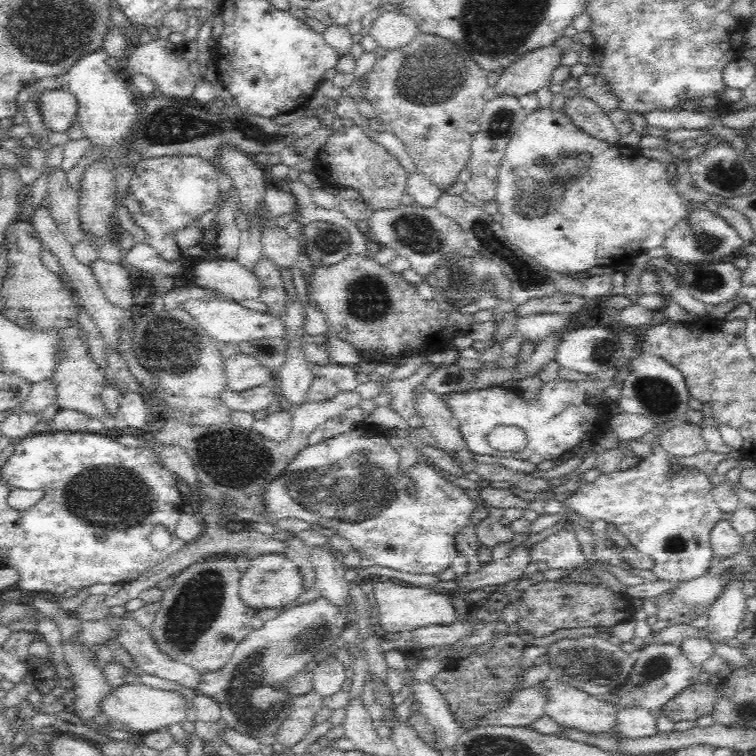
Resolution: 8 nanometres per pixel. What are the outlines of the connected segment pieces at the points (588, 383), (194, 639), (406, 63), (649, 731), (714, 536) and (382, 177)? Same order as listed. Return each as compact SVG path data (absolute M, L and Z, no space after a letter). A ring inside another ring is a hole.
M594 377L590 380L572 381L556 378L543 382L536 398L528 402L520 398L516 392L508 392L499 384L464 392L445 392L441 397L452 418L458 423L468 447L476 454L486 454L492 458L504 454L504 451L500 452L490 445L488 436L496 426L516 426L524 430L526 442L520 450L508 451L508 456L537 465L572 450L586 435L597 439L600 434L610 429L606 405L592 404L589 399L604 394L604 389L612 385L612 380L598 380Z
M222 552L186 566L175 577L172 586L162 592L158 612L150 627L161 651L198 668L202 674L226 666L238 643L251 630L249 622L255 611L238 598L240 570L235 559L235 555Z
M420 33L409 46L388 51L380 60L376 60L366 75L361 97L372 105L385 132L402 142L417 170L444 192L446 186L458 180L459 172L464 169L473 136L478 132L479 116L486 102L483 93L488 88L486 74L480 73L476 65L454 43Z
M622 703L617 709L617 726L627 739L644 738L658 732L657 716L640 703Z
M722 520L716 524L709 537L713 557L723 560L731 560L738 557L744 551L744 536L740 534L728 520Z
M354 123L353 126L341 127L337 134L327 139L324 149L321 150L317 157L332 172L332 182L341 184L343 188L352 187L352 190L357 190L364 201L363 204L371 206L372 210L394 209L401 205L401 198L407 185L408 173L400 165L400 162L388 153L384 146L371 140L360 125Z

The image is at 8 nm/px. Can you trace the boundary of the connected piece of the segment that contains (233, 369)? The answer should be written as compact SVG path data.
M240 351L225 359L226 373L228 373L228 389L245 391L272 379L272 369L262 363L260 359Z

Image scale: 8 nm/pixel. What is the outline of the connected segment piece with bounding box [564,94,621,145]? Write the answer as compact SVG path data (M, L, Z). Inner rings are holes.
M580 94L566 96L566 111L574 119L578 127L587 134L606 140L609 144L617 144L621 135L617 132L609 113L604 112L594 101Z

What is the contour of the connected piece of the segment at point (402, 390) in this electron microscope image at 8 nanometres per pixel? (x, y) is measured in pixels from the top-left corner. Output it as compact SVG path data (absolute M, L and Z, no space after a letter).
M425 361L410 377L388 381L386 391L390 394L390 398L387 406L406 420L412 418L416 414L413 388L425 374L430 374L434 366L435 364L430 361Z

